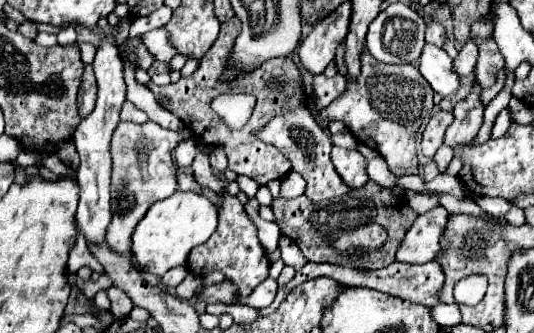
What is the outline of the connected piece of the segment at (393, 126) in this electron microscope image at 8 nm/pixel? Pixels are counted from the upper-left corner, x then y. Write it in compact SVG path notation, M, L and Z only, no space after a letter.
M366 47L360 55L360 75L356 81L348 81L346 91L338 95L326 109L322 109L322 117L328 121L342 121L356 137L356 141L378 151L388 161L392 173L416 175L416 131L430 117L430 111L434 107L432 87L428 81L424 81L424 77L420 77L420 73L416 73L416 67L410 63L380 63L368 53Z

